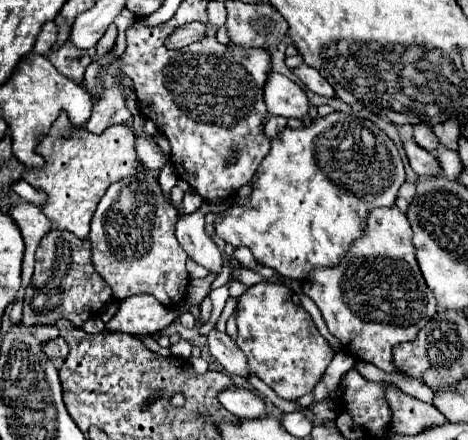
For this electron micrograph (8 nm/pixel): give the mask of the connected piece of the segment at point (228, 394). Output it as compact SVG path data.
M229 386L217 394L217 400L237 418L261 418L267 414L265 402L249 388Z

